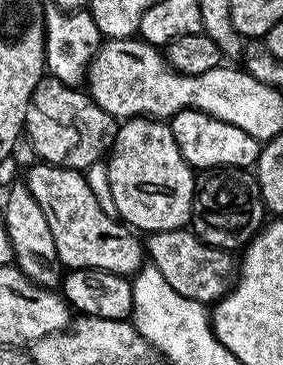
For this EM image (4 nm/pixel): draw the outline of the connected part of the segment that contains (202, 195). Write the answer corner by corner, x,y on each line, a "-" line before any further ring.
217,169
206,175
209,176
195,187
191,230
207,245
230,253
240,252
248,247
267,219
256,174
249,169

